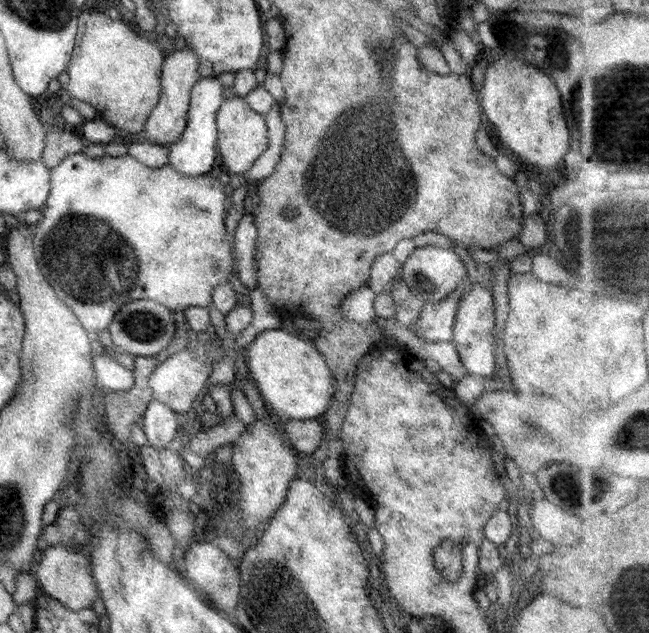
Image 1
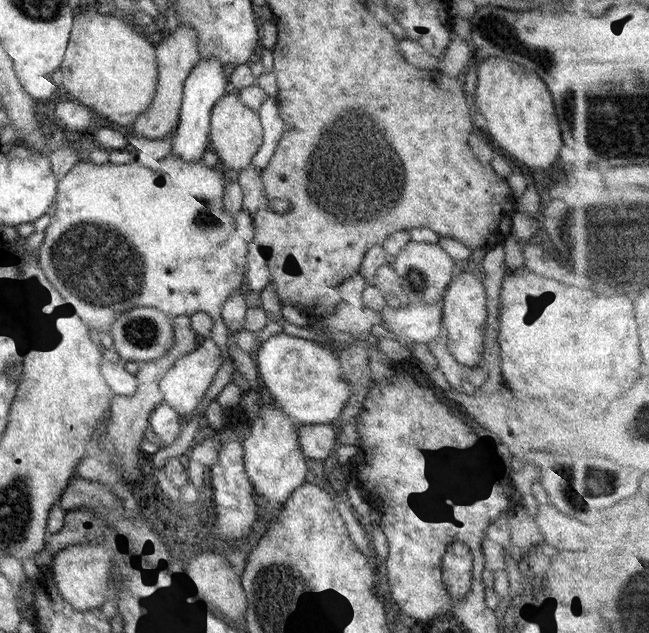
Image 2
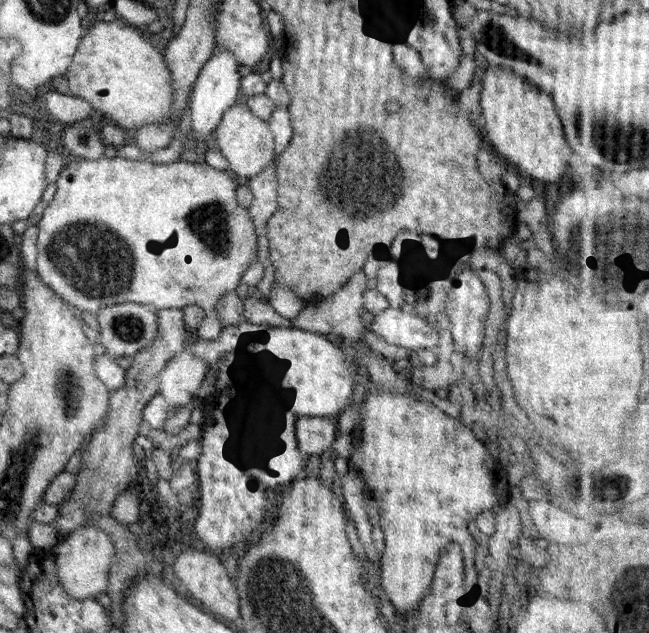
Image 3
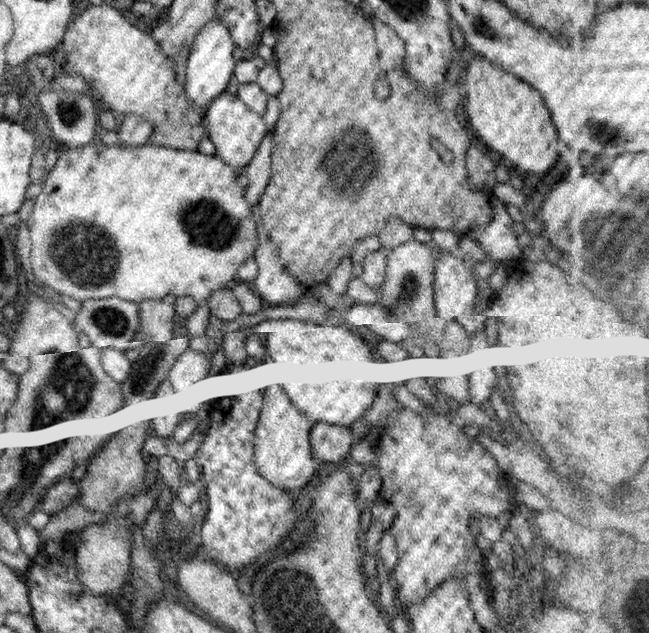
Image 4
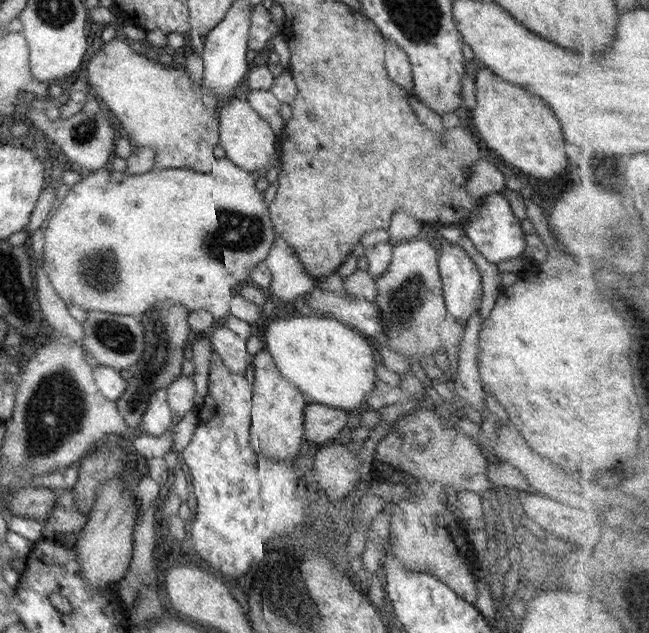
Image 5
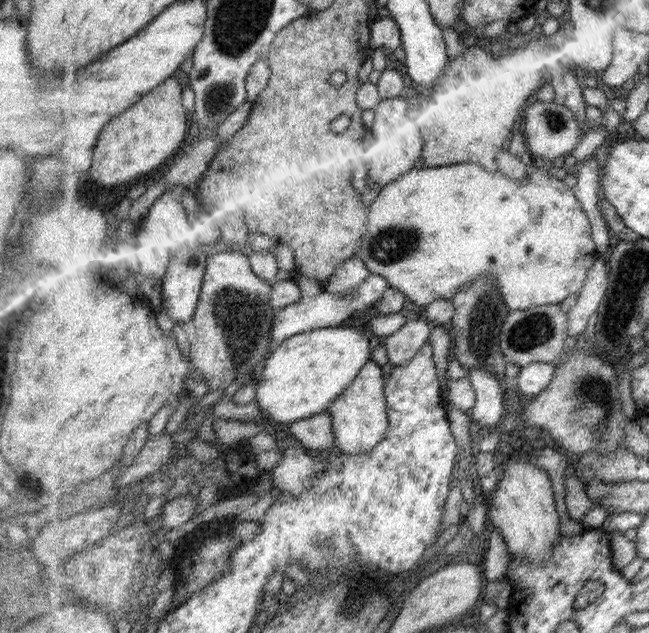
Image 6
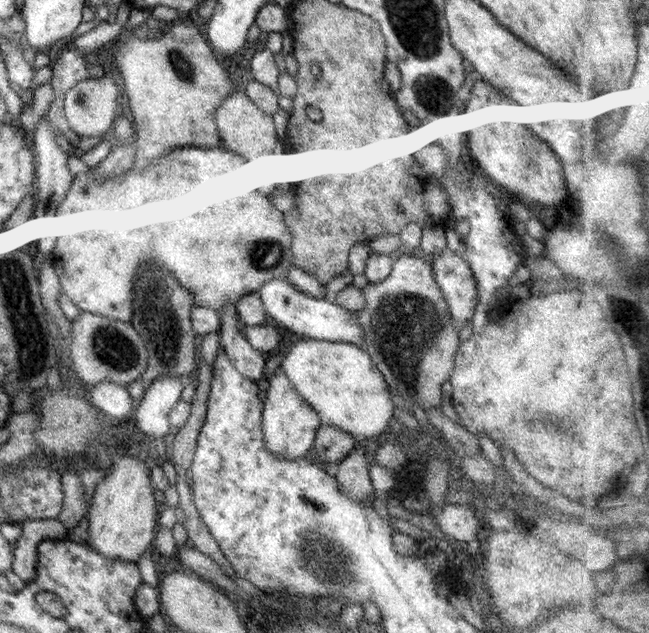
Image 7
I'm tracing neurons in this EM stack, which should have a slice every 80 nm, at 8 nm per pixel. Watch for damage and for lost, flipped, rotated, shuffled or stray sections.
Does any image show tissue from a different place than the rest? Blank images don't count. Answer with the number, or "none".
none

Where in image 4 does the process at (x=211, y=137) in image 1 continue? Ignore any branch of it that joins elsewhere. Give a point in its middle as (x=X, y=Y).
(x=210, y=63)

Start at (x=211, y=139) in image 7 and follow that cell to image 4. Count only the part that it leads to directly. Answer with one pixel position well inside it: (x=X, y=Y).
(x=124, y=67)

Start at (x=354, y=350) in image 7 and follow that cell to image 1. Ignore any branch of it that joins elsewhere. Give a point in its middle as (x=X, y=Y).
(x=292, y=377)

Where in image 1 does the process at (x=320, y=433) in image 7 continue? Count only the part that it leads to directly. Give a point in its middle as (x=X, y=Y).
(x=304, y=436)

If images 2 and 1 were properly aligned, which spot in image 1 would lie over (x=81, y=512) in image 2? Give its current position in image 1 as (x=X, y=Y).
(x=74, y=506)

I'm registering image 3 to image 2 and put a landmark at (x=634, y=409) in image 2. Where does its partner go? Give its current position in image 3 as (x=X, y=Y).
(x=641, y=415)

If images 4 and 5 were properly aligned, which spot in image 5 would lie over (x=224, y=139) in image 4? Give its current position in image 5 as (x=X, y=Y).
(x=234, y=143)

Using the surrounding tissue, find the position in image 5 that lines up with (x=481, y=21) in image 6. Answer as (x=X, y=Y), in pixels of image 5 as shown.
(x=175, y=33)

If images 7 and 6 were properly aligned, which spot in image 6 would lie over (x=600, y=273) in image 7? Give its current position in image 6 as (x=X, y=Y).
(x=60, y=259)

